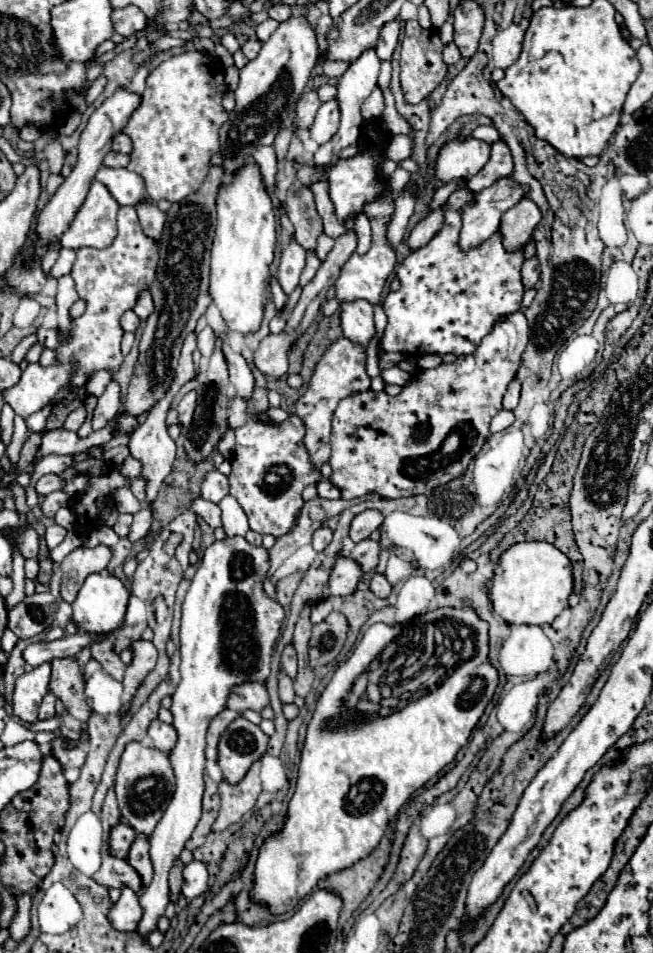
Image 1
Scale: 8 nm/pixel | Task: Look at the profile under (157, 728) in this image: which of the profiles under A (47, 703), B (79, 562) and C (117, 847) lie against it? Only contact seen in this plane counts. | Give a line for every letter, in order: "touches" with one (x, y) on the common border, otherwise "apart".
A: apart
B: apart
C: apart

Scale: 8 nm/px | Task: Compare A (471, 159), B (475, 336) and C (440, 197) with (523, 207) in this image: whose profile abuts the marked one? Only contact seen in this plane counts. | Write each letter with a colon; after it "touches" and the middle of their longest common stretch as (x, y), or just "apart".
A: apart
B: touches (504, 245)
C: apart

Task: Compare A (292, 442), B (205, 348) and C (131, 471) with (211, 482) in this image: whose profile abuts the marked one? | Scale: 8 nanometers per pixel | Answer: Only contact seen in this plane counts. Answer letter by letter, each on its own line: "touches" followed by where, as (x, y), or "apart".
A: touches (229, 484)
B: apart
C: apart

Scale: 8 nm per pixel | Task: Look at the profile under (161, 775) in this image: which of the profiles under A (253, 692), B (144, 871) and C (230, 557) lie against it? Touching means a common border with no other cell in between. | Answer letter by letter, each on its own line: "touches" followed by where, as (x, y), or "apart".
A: apart
B: touches (143, 835)
C: touches (171, 795)

